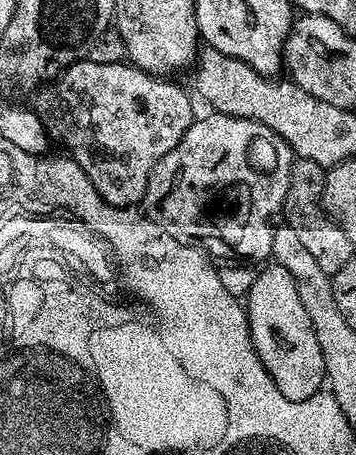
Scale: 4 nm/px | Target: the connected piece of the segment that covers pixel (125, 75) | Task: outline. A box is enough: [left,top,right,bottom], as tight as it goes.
[32,57,196,208]

